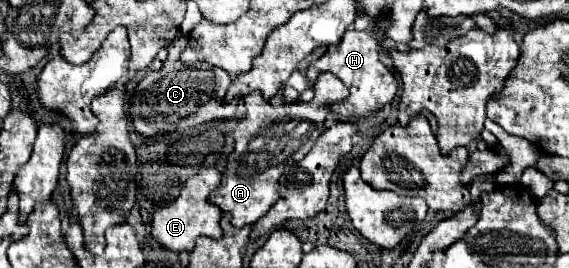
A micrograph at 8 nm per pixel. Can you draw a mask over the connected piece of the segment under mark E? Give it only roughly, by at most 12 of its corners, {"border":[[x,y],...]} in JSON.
{"border":[[216,168],[200,170],[174,202],[152,214],[152,238],[190,252],[196,238],[222,236],[218,206],[208,194]]}

